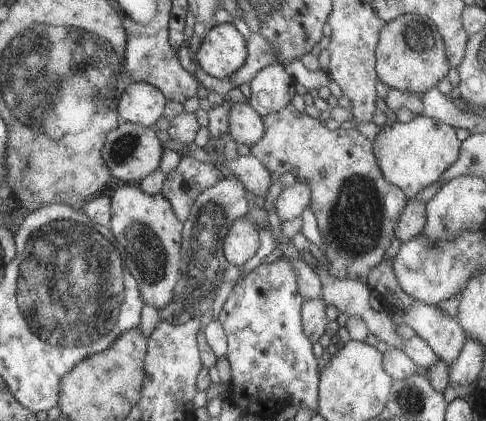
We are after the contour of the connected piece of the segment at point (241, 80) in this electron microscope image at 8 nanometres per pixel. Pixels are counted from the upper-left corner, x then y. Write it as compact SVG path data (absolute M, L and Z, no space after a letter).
M250 31L248 40L246 40L246 54L248 56L246 56L244 64L229 74L229 78L234 82L236 88L240 84L249 84L261 68L274 62L275 47L269 45L258 32Z

